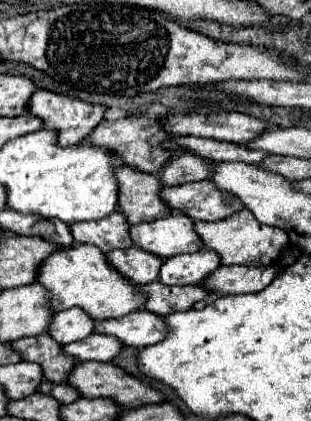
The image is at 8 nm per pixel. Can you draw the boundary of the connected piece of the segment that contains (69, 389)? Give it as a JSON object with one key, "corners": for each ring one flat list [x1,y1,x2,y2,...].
{"corners":[[45,382,45,384,39,386,37,392,55,398,59,404,69,404,69,402,73,402,75,398,79,398,77,390,75,390,73,386,69,386,69,384,49,384,49,382]]}

